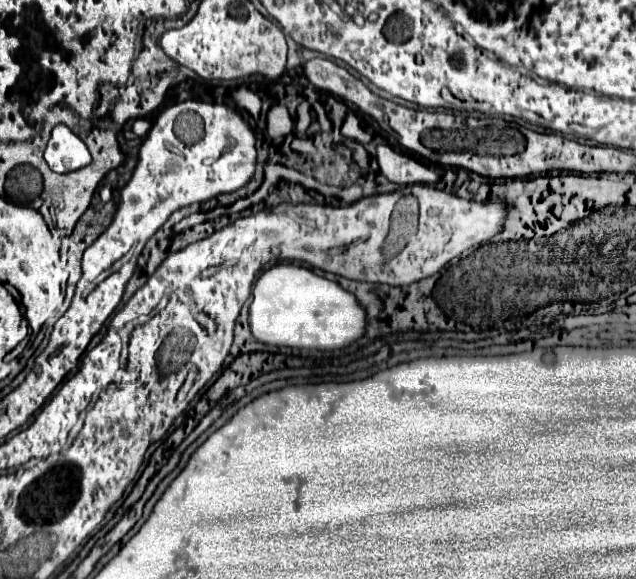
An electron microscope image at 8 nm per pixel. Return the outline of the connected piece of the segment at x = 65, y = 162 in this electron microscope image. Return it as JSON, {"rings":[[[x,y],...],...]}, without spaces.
{"rings":[[[56,125],[52,137],[46,145],[44,159],[54,173],[72,173],[80,167],[86,167],[92,157],[84,141],[74,135],[66,125]]]}

